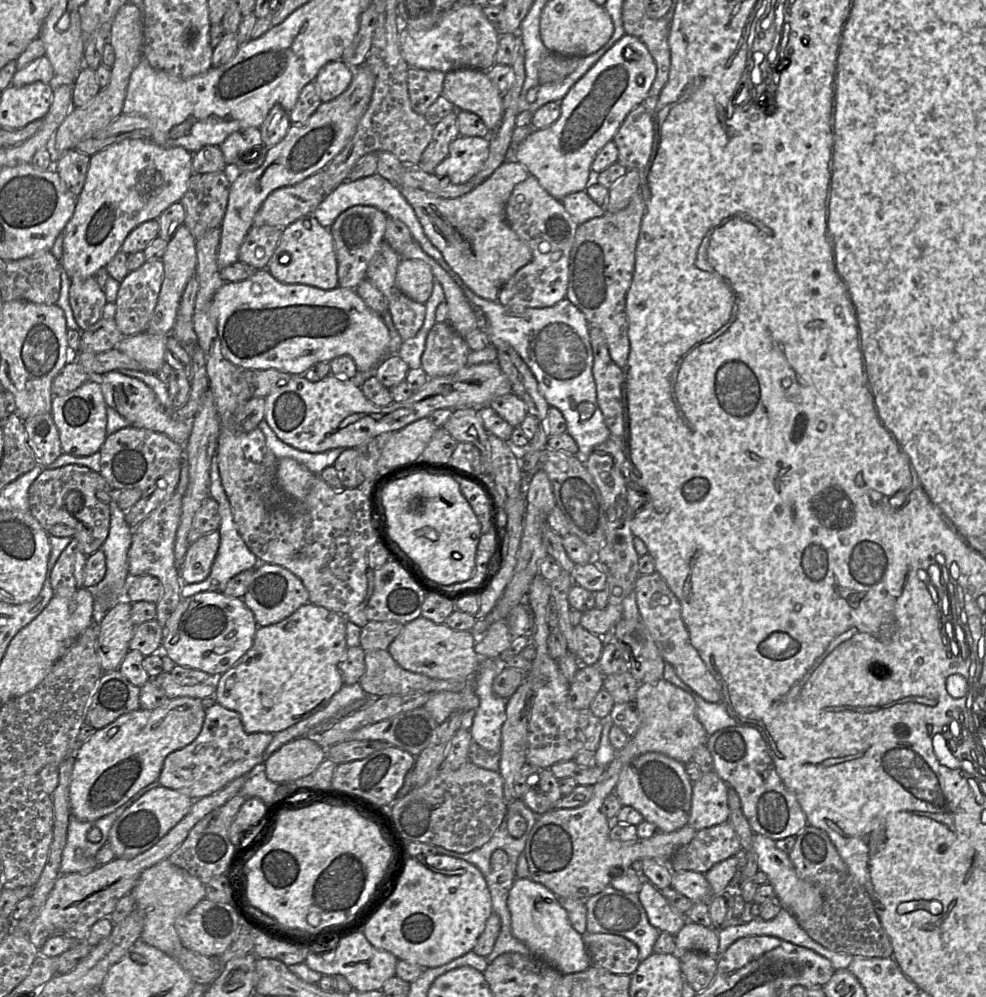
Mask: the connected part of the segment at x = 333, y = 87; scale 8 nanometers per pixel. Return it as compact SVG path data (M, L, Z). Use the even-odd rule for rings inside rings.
M342 60L325 64L318 72L315 83L322 102L330 101L343 93L352 81L354 68Z

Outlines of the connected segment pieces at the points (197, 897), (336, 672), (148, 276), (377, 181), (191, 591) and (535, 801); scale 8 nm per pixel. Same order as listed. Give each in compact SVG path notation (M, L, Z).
M164 859L141 873L131 893L136 908L143 913L143 930L140 939L167 955L176 957L185 947L181 944L174 922L206 897L205 885L185 869L174 865L169 859Z
M311 602L284 620L258 627L252 647L218 678L214 694L217 703L240 714L247 733L277 733L323 709L344 681L339 663L348 649L345 616Z
M159 258L146 260L138 269L128 272L120 282L115 301L116 313L114 320L123 337L146 331L158 302L163 278L164 264L162 259Z
M375 173L371 176L360 178L357 180L347 180L342 182L339 186L337 186L331 193L325 196L323 201L317 206L317 208L314 210L313 215L318 220L318 222L326 228L330 228L336 218L345 210L348 208L355 206L355 205L370 205L373 207L378 208L382 212L384 212L388 217L396 218L400 221L402 221L411 231L414 241L416 241L418 244L421 243L421 235L423 233L423 236L428 241L428 243L433 247L434 245L430 242L430 240L427 238L427 236L424 233L423 227L417 218L415 211L413 207L407 202L405 197L402 195L400 189L397 185L394 183L388 181L378 173Z
M215 455L210 465L210 497L217 501L220 514L220 526L218 532L220 534L220 544L217 555L213 562L209 577L199 583L182 584L180 589L181 599L191 597L199 592L222 592L224 591L227 583L231 578L239 573L254 569L260 563L254 553L252 553L242 540L240 534L237 531L236 525L233 520L233 512L228 498L225 494L223 486L221 484L219 467Z
M543 769L538 775L538 783L532 786L522 797L523 802L537 815L554 809L562 798L557 779L550 769Z

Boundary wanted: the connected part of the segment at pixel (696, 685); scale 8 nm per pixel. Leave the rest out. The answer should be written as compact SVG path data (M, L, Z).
M657 571L650 575L640 575L636 581L635 594L640 619L648 629L665 662L671 664L678 677L704 700L712 703L721 702L720 685L691 643L680 603L665 580Z

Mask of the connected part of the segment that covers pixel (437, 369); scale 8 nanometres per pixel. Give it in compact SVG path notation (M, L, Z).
M448 321L436 322L427 336L421 367L428 379L451 375L468 365L470 351Z

